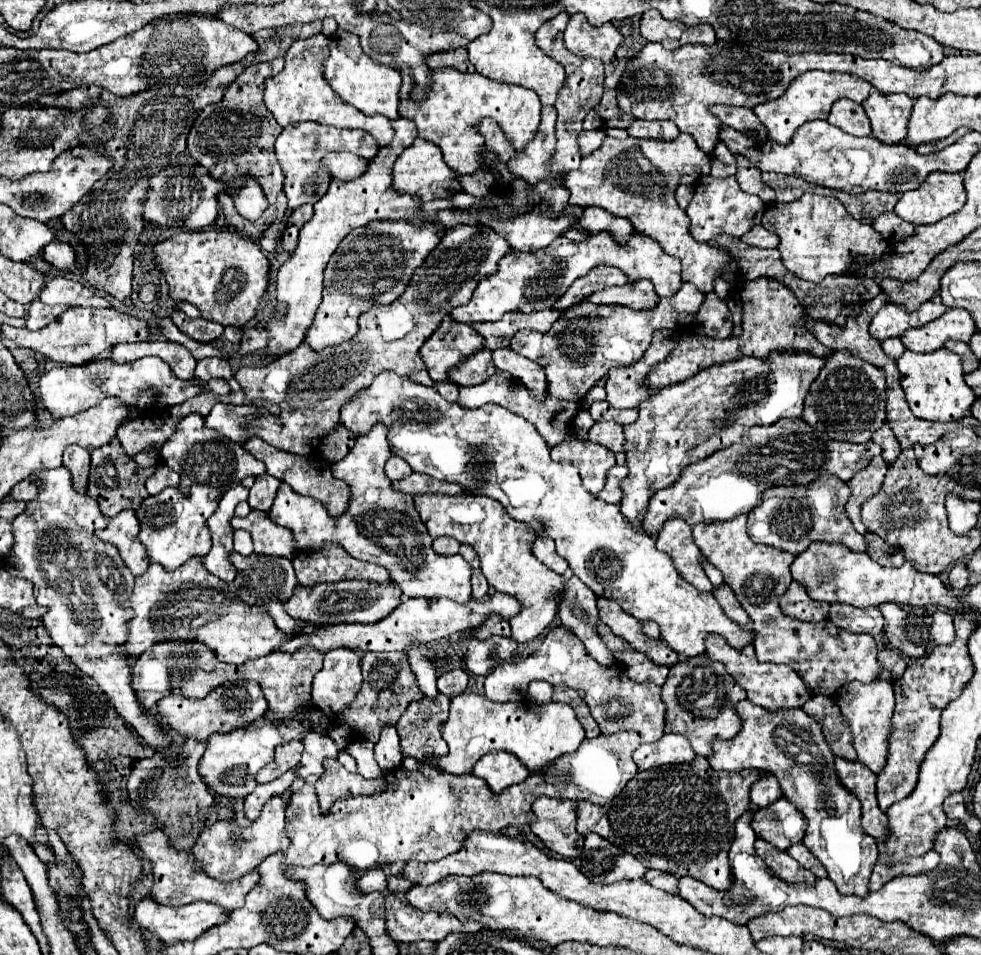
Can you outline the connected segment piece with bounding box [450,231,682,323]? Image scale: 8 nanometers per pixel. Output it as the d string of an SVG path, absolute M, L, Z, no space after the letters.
M634 231L628 243L624 245L616 243L610 233L596 233L586 237L584 241L570 241L566 237L560 237L554 243L550 243L550 247L536 253L516 253L516 251L508 253L498 263L498 271L490 277L484 277L478 283L470 303L456 307L450 317L460 323L474 323L474 321L500 319L508 311L532 313L538 309L552 309L554 303L560 299L560 295L564 295L576 279L580 279L598 265L616 267L622 273L626 273L630 281L650 279L660 297L674 295L682 285L680 269L676 269L676 257L666 255L658 241L638 231Z

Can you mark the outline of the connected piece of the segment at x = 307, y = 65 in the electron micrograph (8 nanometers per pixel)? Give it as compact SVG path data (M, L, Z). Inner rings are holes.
M322 33L302 39L302 41L294 41L288 47L288 51L284 55L286 67L278 75L266 79L266 83L264 83L266 85L264 103L270 109L270 113L274 115L274 119L282 127L286 127L290 123L300 123L300 121L316 121L316 123L334 125L334 127L364 129L378 141L380 147L388 145L394 139L392 121L382 115L374 115L374 117L362 115L358 109L342 103L342 99L332 91L332 87L322 77L324 57L328 57L328 37Z

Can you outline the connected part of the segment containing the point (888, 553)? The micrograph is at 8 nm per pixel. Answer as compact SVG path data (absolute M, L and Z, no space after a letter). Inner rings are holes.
M866 533L866 541L868 541L868 555L884 565L884 567L900 567L904 563L904 555L902 551L898 551L896 547L892 547L890 543L886 543L884 539L880 539L874 533Z

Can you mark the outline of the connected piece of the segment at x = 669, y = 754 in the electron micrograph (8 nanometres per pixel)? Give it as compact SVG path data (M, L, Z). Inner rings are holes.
M664 735L658 743L640 745L634 751L634 763L640 771L654 769L662 765L680 765L692 763L696 753L690 747L690 741L684 735Z

